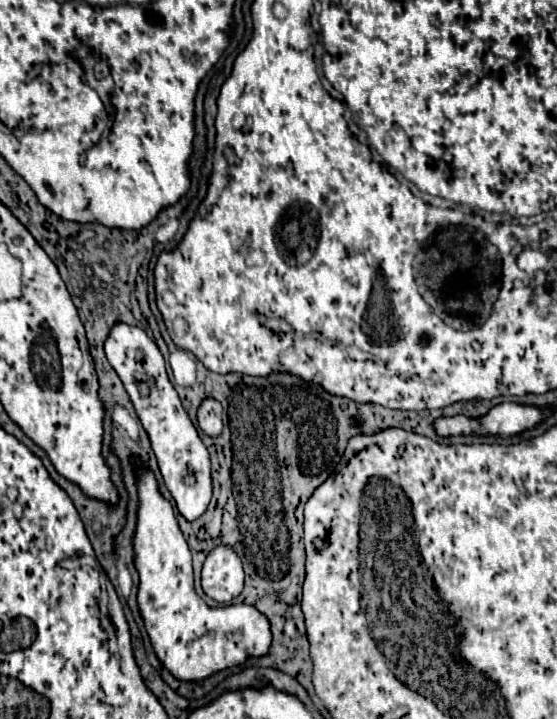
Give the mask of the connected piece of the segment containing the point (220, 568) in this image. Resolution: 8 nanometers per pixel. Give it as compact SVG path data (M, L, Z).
M227 544L213 548L201 572L203 592L217 602L231 602L243 590L243 568L241 558Z

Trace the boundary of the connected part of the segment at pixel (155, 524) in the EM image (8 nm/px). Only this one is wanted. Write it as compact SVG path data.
M149 470L139 472L139 512L133 540L139 570L139 610L161 664L177 680L201 682L217 670L237 666L249 656L263 656L271 644L267 618L249 604L209 608L193 588L191 552L179 530L171 504L159 494Z

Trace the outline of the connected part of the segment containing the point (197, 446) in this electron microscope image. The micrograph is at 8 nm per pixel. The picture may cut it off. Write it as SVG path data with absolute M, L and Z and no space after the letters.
M117 324L105 342L105 354L119 374L131 398L131 404L151 440L151 448L155 452L165 486L171 492L179 514L189 522L197 520L207 510L213 494L211 460L199 436L199 430L191 422L187 410L183 408L175 388L167 378L165 360L157 344L141 328Z

